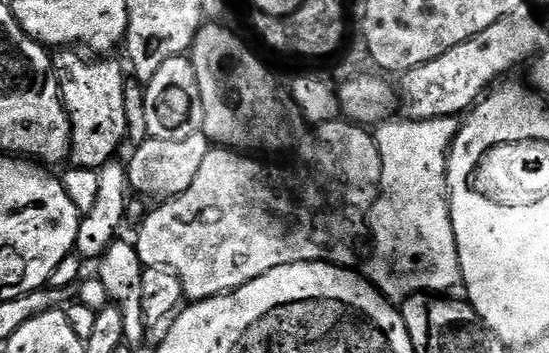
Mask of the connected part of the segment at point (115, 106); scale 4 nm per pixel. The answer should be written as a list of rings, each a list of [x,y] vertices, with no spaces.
[[[58,48],[52,54],[58,91],[70,122],[68,158],[74,166],[85,170],[101,170],[115,157],[118,142],[126,138],[126,78],[122,75],[123,63],[112,59],[110,56],[91,56],[78,48]]]

